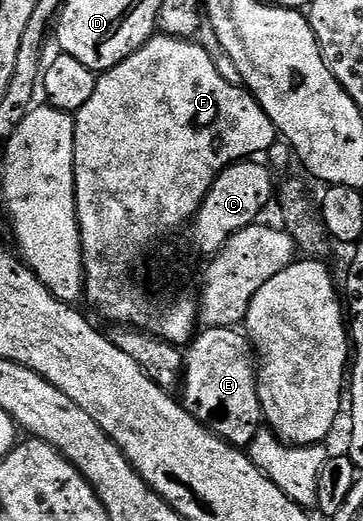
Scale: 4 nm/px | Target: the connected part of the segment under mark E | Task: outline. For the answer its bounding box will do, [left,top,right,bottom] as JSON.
[181,328,264,447]

